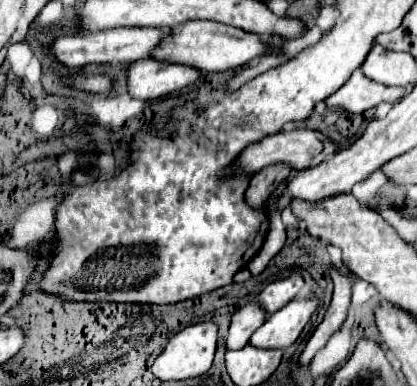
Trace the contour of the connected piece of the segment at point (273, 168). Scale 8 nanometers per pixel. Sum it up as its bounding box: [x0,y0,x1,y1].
[245,165,289,209]

